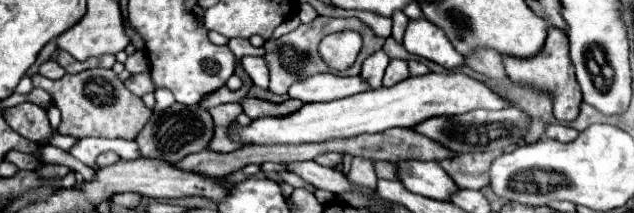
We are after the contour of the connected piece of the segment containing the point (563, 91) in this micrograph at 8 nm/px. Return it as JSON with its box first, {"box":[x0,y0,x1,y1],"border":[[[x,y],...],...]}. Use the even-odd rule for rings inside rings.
{"box":[503,28,581,122],"border":[[[549,28],[549,36],[543,48],[543,54],[539,54],[539,58],[527,58],[527,60],[519,60],[519,58],[503,58],[505,62],[505,70],[509,74],[509,78],[519,84],[519,86],[529,86],[531,90],[539,90],[541,94],[547,94],[553,102],[553,114],[559,122],[571,122],[579,116],[579,106],[581,106],[581,90],[579,84],[575,80],[575,68],[573,62],[569,58],[569,40],[567,34],[563,30],[557,28]]]}

